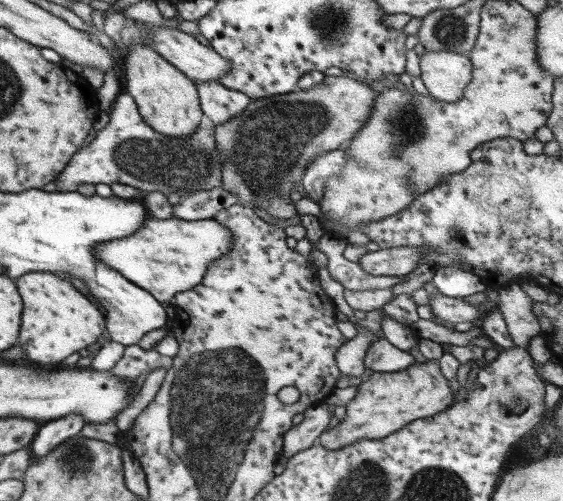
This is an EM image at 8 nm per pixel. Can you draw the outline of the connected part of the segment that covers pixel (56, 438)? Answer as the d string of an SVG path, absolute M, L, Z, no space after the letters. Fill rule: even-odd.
M74 415L63 416L42 424L28 447L32 454L32 459L44 456L59 444L78 435L86 424L87 422L83 416Z

